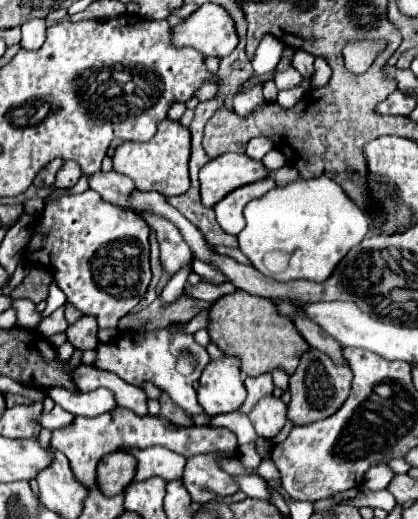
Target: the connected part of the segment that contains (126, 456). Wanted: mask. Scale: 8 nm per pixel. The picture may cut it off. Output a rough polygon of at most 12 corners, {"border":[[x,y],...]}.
{"border":[[116,451],[98,465],[104,495],[124,493],[138,461]]}

